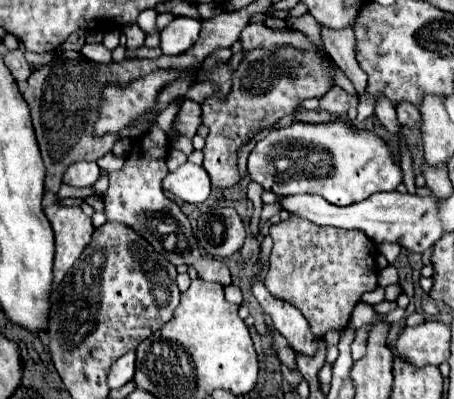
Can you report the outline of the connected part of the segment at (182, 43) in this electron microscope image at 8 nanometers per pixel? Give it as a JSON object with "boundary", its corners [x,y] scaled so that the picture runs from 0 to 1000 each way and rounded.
{"boundary":[[[390,40],[350,85],[355,90],[355,110],[350,110],[355,130],[359,135],[403,135],[434,105],[438,70],[443,70],[443,55],[434,55],[434,45]]]}

